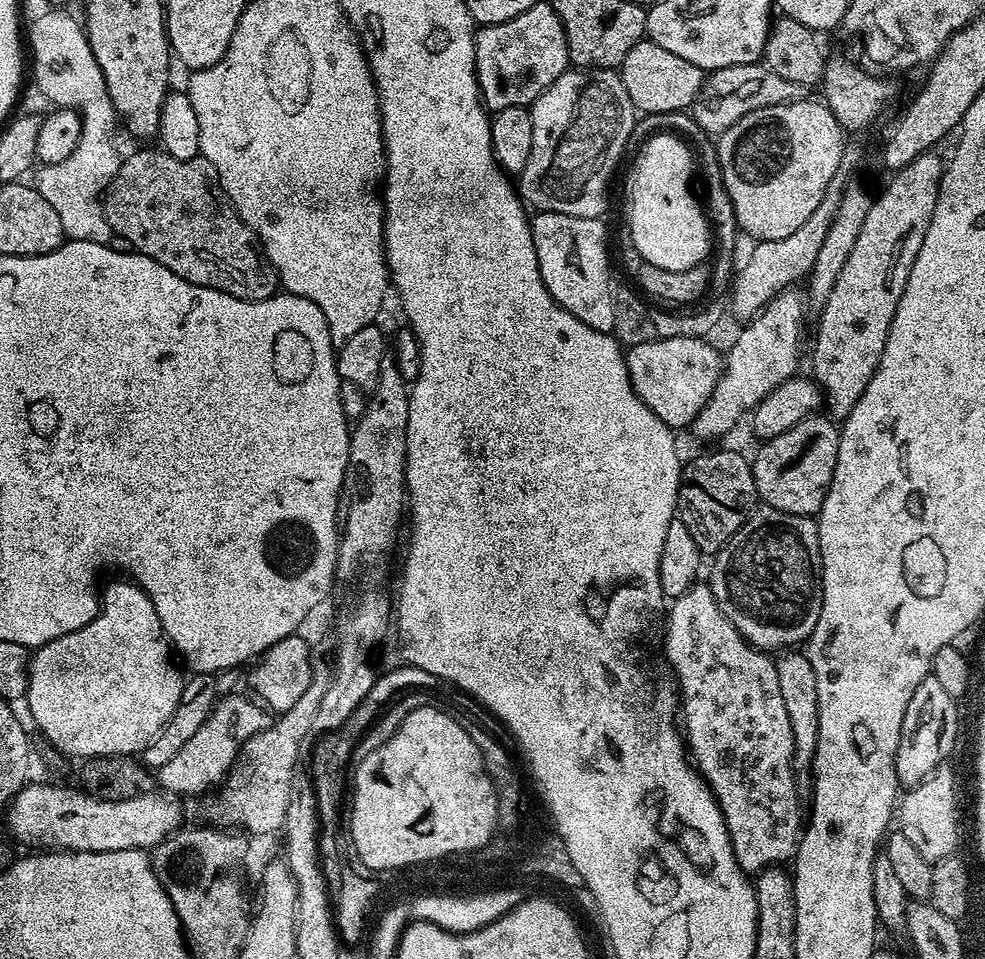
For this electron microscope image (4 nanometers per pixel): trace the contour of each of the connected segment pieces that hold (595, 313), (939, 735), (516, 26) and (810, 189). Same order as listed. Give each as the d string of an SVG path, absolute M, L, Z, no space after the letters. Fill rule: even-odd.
M537 211L535 215L530 220L534 250L538 254L542 282L546 282L546 290L550 290L552 301L574 314L574 318L586 322L586 326L611 333L614 326L614 298L610 298L610 286L614 283L614 276L608 273L605 221L557 212Z
M931 674L915 688L906 706L906 718L902 718L896 751L896 779L901 785L918 785L941 767L944 752L956 744L956 704L955 697L948 695Z
M538 2L506 22L485 24L477 31L476 81L485 109L493 113L531 106L569 68L564 27L547 2Z
M808 99L791 100L789 104L754 110L738 118L738 122L719 133L716 140L718 162L722 166L722 178L726 182L730 202L734 202L736 221L741 233L745 237L753 236L753 241L777 240L794 234L794 230L798 230L798 226L802 226L814 210L818 210L826 194L826 186L830 186L830 178L834 178L838 162L842 162L845 129L841 128L838 118L834 118L827 104L819 99Z

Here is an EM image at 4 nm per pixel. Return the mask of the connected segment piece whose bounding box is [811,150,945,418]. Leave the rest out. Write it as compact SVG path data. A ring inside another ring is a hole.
M929 150L914 158L893 175L896 177L885 186L884 193L873 199L870 214L866 214L866 222L862 222L858 242L854 242L854 250L850 250L846 266L842 266L842 271L838 273L838 282L834 282L830 298L826 298L823 308L819 309L820 325L816 328L816 341L812 344L811 375L819 384L826 408L829 408L827 411L833 417L843 418L854 410L854 402L862 398L862 390L866 390L870 378L874 378L874 370L878 370L880 365L882 350L890 334L890 322L894 322L894 314L906 290L914 258L918 258L918 250L922 250L926 226L930 226L930 218L934 218L934 202L938 198L945 165L945 161L939 160L936 154Z

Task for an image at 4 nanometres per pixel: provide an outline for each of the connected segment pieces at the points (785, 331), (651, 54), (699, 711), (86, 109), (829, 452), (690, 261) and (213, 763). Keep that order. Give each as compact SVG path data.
M796 290L779 292L771 302L743 325L728 356L723 357L722 371L706 406L692 420L690 432L700 440L716 440L724 436L746 413L755 408L770 390L783 380L797 375L796 359L800 356L800 339L804 336L806 300Z
M647 38L639 40L634 50L626 54L618 71L626 94L630 94L630 102L644 114L691 109L706 79L705 69L686 62L686 58L678 58L678 54L670 54L670 50L662 50L662 46Z
M697 582L692 585L690 590L686 590L686 594L675 597L667 609L666 620L667 616L668 629L664 632L664 652L668 655L669 666L672 667L671 675L678 685L678 712L682 717L682 735L686 751L696 771L704 777L708 789L714 794L716 805L722 810L724 821L728 827L728 837L734 850L734 858L743 872L749 874L758 874L764 868L783 865L785 863L783 860L791 861L795 857L796 846L800 843L802 835L800 796L802 796L802 792L796 786L796 771L792 768L794 730L790 730L790 714L786 714L786 705L782 702L782 690L778 686L778 670L775 659L769 653L761 652L760 649L742 638L742 634L732 625L730 618L726 618L726 614L722 614L707 583Z
M51 10L50 12L43 14L42 18L31 21L30 27L32 29L27 29L26 32L26 44L33 48L32 56L30 52L30 70L36 73L36 84L40 87L40 92L49 100L49 105L58 108L73 108L75 112L80 115L80 137L78 142L74 146L74 150L70 154L70 158L66 158L62 162L57 164L45 164L35 173L36 180L34 179L34 186L38 190L38 194L42 194L42 198L46 198L46 202L50 202L50 206L54 206L54 211L58 213L58 218L62 222L62 230L64 231L65 237L68 240L89 240L90 242L98 242L99 244L108 244L110 238L110 229L108 226L108 219L104 213L104 202L102 199L102 194L107 192L109 182L116 177L118 170L120 169L120 162L122 159L121 153L116 153L116 144L112 141L112 131L115 130L116 124L118 128L118 117L116 114L116 107L112 104L112 99L110 94L106 90L106 78L102 78L102 70L98 66L98 62L94 58L94 50L90 50L90 42L88 41L88 33L84 31L81 21L76 20L74 17L70 16L66 12L57 12L57 10Z
M824 414L808 416L802 422L790 426L786 434L763 441L756 457L753 455L750 460L757 497L774 510L815 517L834 478L839 445L840 428L837 421Z
M655 134L640 145L640 153L637 154L636 161L632 164L632 173L628 176L626 227L633 236L633 245L640 253L643 263L662 266L662 270L681 272L705 263L710 256L710 229L701 201L688 185L692 180L692 172L694 176L692 149L676 134Z
M221 695L212 707L210 718L202 722L198 734L193 734L182 750L178 750L166 766L158 769L158 784L165 793L185 798L206 791L211 784L219 785L232 771L245 742L254 734L272 727L273 717L255 699L245 696Z

